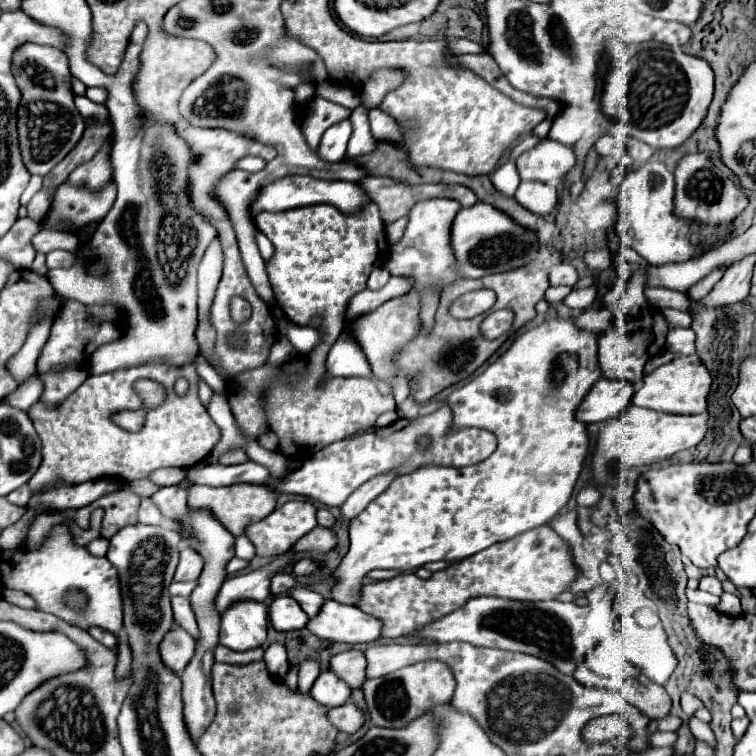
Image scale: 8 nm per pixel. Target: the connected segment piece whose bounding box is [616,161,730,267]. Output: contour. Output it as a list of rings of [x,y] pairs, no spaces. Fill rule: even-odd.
[[[648,161],[638,169],[628,171],[616,197],[620,211],[616,231],[620,239],[648,263],[656,263],[656,267],[660,263],[680,263],[684,259],[690,259],[700,247],[698,243],[718,241],[730,231],[728,223],[722,223],[718,227],[700,227],[696,223],[688,223],[672,215],[672,197],[674,197],[674,175],[660,161]]]

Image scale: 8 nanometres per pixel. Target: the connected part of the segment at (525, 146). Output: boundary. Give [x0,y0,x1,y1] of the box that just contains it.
[510,135,540,157]

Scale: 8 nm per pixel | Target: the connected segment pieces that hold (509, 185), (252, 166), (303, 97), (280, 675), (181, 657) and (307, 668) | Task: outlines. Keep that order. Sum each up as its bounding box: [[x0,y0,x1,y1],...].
[[490,161,520,197],[236,157,266,173],[294,83,315,103],[264,643,290,681],[160,627,194,673],[298,661,320,693]]

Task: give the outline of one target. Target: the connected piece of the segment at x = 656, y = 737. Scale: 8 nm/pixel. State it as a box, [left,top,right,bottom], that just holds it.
[650,731,678,747]

